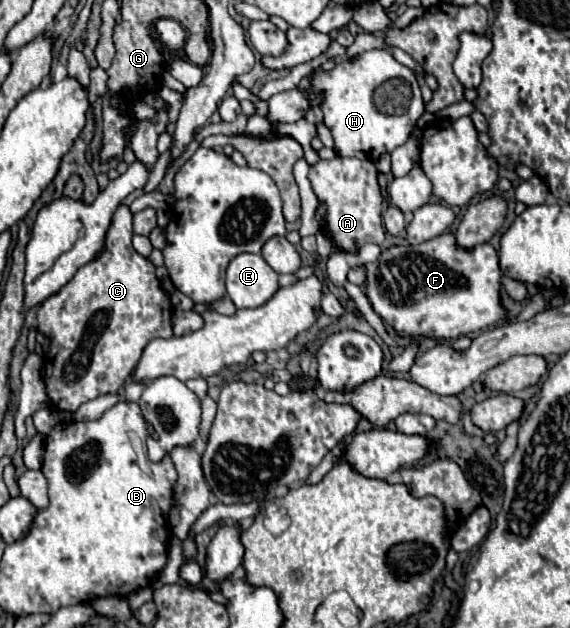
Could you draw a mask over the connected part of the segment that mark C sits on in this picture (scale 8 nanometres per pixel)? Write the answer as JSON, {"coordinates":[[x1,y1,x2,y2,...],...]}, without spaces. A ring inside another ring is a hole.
{"coordinates":[[120,204,112,216,102,254,94,262,82,266,56,296,48,298,38,308,38,332,46,334,50,340,50,348,44,356,44,384,52,406,60,412,74,412,92,398,110,392,116,394,130,378,146,344,154,338,172,336,170,314,172,304,158,282,154,264,132,248,132,212,126,204]]}

